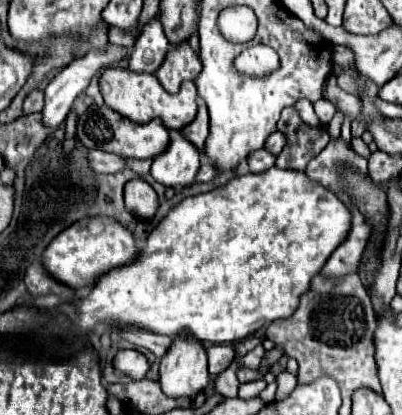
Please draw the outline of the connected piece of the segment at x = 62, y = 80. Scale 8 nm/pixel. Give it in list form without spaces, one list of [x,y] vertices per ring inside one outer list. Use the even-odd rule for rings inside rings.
[[[108,45],[106,51],[92,51],[92,53],[84,55],[82,59],[74,59],[70,65],[66,65],[66,67],[48,83],[48,87],[46,87],[46,91],[44,91],[44,109],[42,109],[42,123],[44,123],[44,127],[46,127],[46,129],[56,129],[56,127],[66,119],[66,115],[68,115],[68,111],[72,109],[72,103],[74,103],[74,99],[78,97],[78,93],[82,93],[82,91],[88,87],[92,75],[94,75],[98,69],[102,69],[102,67],[110,67],[110,65],[118,63],[126,53],[128,53],[128,51],[126,51],[124,47]]]

